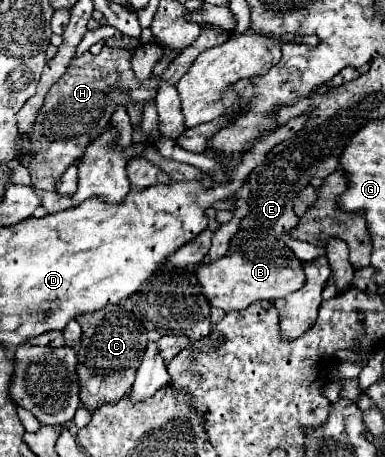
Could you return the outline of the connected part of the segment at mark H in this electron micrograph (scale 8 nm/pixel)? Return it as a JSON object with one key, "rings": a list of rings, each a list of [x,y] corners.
{"rings":[[[205,27],[201,29],[201,35],[181,51],[181,55],[167,67],[167,71],[161,77],[149,77],[147,81],[139,81],[131,69],[131,57],[133,51],[127,49],[111,49],[103,47],[99,55],[93,53],[83,53],[79,57],[73,57],[65,75],[49,89],[45,97],[45,105],[41,107],[35,129],[31,137],[23,139],[23,147],[31,147],[35,151],[35,157],[23,157],[23,165],[31,173],[31,181],[37,189],[43,191],[55,191],[61,175],[67,171],[67,167],[79,163],[85,155],[85,147],[101,135],[101,131],[109,125],[111,115],[117,111],[119,105],[127,107],[127,103],[135,103],[141,109],[145,103],[153,101],[159,89],[159,81],[167,81],[173,87],[177,81],[189,71],[197,55],[209,47],[221,45],[229,39],[229,33],[223,31],[221,27]]]}

